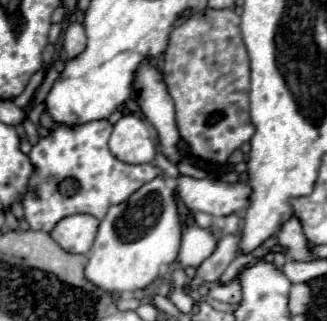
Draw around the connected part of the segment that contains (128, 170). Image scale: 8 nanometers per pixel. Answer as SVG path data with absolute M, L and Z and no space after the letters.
M92 120L84 128L56 128L40 138L30 150L36 172L30 180L30 192L24 196L24 214L32 230L50 232L62 218L72 214L92 214L102 220L110 206L124 202L142 184L160 176L154 164L124 164L108 148L112 124Z

